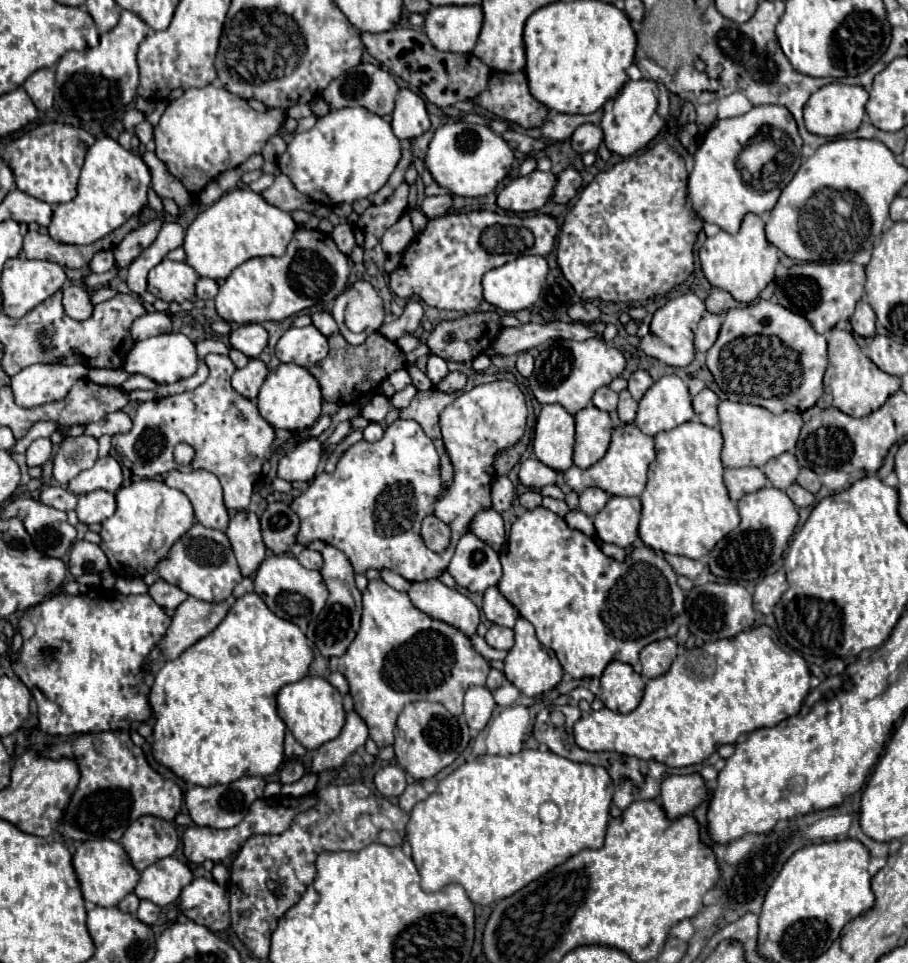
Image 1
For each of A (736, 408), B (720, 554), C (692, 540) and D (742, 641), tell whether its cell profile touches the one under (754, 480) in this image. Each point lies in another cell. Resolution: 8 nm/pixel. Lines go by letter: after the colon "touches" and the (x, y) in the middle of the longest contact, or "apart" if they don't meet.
A: touches (744, 466)
B: touches (751, 492)
C: touches (726, 488)
D: apart

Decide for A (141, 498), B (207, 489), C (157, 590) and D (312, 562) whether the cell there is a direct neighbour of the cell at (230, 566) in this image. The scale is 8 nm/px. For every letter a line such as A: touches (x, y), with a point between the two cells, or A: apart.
A: touches (171, 546)
B: touches (209, 527)
C: touches (175, 586)
D: apart

